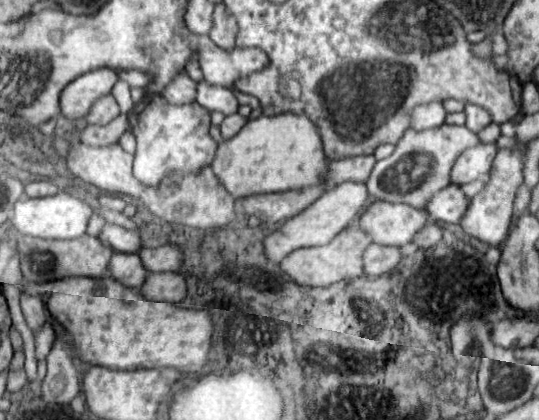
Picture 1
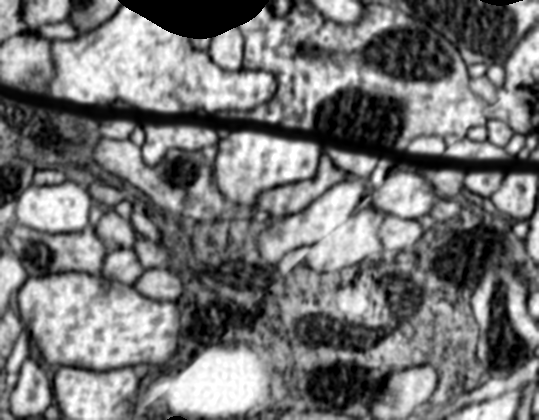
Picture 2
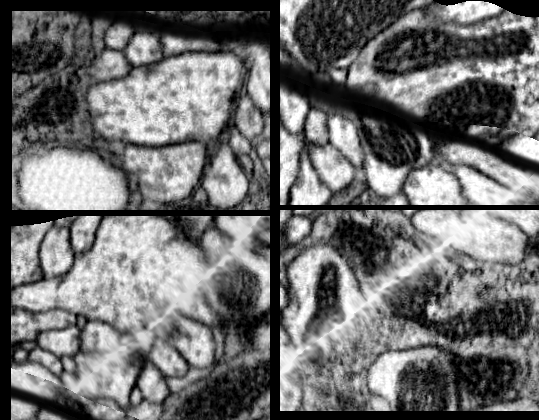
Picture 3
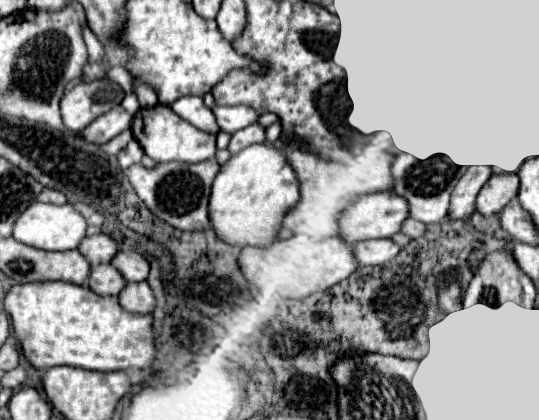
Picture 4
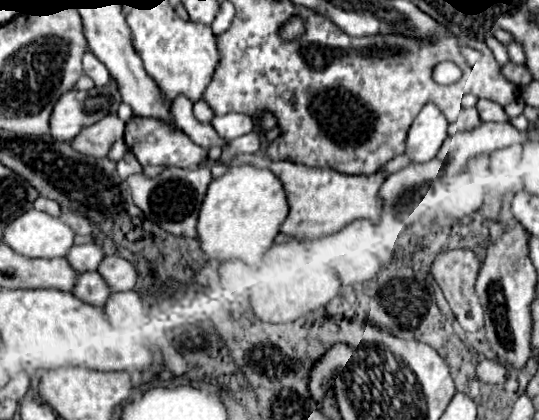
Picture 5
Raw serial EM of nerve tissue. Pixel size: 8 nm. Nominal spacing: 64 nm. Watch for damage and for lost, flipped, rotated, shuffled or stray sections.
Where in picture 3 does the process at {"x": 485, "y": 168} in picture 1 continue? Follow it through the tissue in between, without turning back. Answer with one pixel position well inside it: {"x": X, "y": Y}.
{"x": 341, "y": 134}

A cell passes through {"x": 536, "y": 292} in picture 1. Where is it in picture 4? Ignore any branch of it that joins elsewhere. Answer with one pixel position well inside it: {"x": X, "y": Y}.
{"x": 538, "y": 177}

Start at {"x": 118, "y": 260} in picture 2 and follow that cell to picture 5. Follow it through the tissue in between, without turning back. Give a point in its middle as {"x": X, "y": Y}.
{"x": 91, "y": 288}

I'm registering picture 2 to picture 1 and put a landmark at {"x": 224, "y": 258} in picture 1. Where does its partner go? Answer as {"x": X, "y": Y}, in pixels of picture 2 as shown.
{"x": 229, "y": 255}

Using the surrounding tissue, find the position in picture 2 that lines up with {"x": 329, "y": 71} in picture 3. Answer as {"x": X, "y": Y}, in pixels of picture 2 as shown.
{"x": 486, "y": 66}

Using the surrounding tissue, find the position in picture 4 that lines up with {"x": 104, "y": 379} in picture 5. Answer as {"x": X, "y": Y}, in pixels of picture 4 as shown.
{"x": 97, "y": 376}

